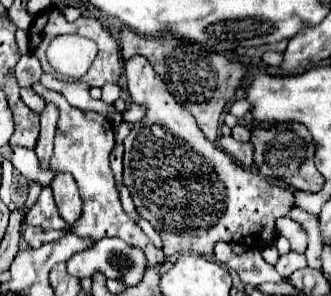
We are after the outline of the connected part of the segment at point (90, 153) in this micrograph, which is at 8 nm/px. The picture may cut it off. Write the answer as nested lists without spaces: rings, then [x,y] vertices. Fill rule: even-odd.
[[[39,81],[33,85],[33,89],[45,101],[51,101],[51,103],[55,103],[59,107],[59,125],[57,125],[57,135],[55,135],[55,151],[53,151],[53,157],[51,157],[51,167],[55,171],[71,173],[73,179],[79,185],[81,199],[83,199],[83,215],[71,227],[71,231],[81,235],[81,237],[91,237],[95,241],[99,241],[99,239],[103,239],[107,235],[115,235],[119,239],[125,239],[125,243],[135,245],[135,247],[145,251],[145,255],[147,255],[147,269],[163,263],[165,261],[163,251],[157,249],[151,243],[151,239],[127,217],[127,213],[121,207],[119,191],[115,187],[113,171],[109,167],[109,153],[111,153],[111,149],[115,145],[113,123],[107,117],[103,117],[101,113],[81,111],[77,107],[71,107],[61,93],[45,89]]]

